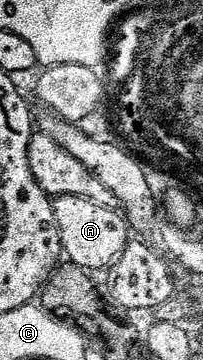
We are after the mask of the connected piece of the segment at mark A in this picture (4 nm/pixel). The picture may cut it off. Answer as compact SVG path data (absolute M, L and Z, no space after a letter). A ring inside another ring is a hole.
M64 196L53 203L63 255L73 265L91 272L109 269L130 241L129 223L125 215L115 207L94 204L83 197Z

